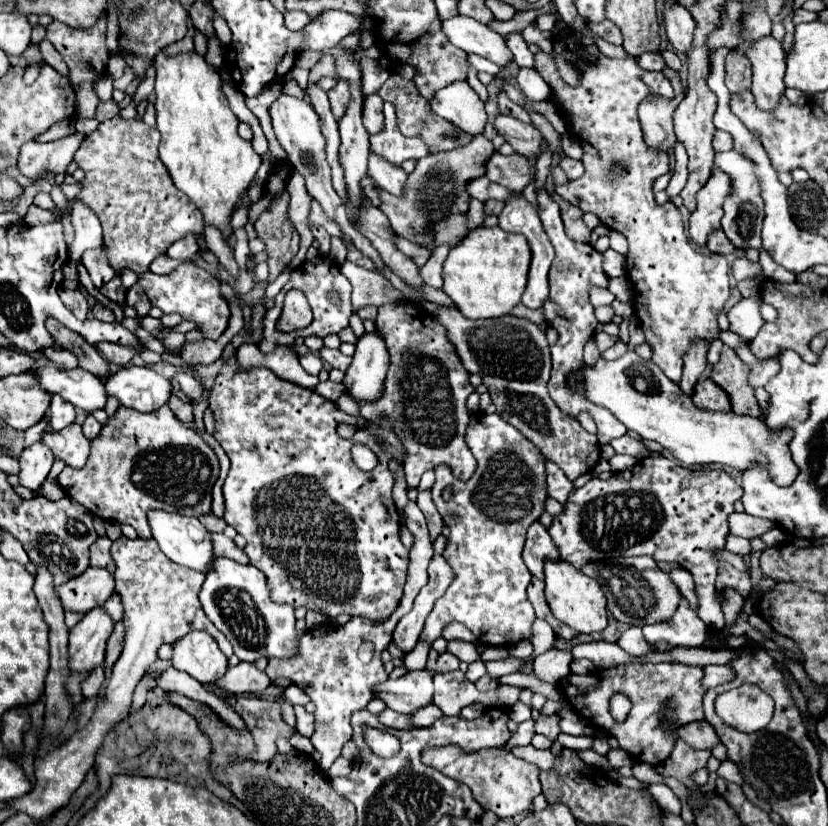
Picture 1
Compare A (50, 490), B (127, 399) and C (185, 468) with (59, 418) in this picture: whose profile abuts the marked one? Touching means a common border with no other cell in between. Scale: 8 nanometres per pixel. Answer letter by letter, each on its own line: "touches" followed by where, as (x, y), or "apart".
A: apart
B: apart
C: apart

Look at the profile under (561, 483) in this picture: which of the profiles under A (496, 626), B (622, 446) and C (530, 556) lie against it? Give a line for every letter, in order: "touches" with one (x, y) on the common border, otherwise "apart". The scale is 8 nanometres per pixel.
A: touches (545, 478)
B: apart
C: apart

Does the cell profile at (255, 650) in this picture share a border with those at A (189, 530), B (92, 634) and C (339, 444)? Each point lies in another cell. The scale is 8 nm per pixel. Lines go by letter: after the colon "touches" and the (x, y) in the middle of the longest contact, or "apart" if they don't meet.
A: touches (211, 566)
B: apart
C: touches (269, 589)

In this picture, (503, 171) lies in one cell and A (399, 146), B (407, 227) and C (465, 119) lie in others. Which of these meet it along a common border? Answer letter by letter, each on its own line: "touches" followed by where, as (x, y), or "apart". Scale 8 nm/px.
A: apart
B: touches (485, 163)
C: apart

